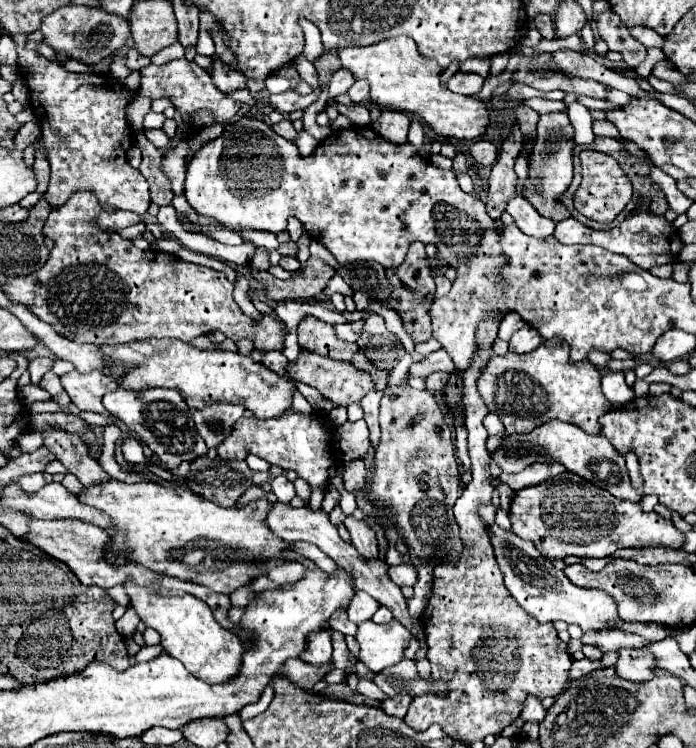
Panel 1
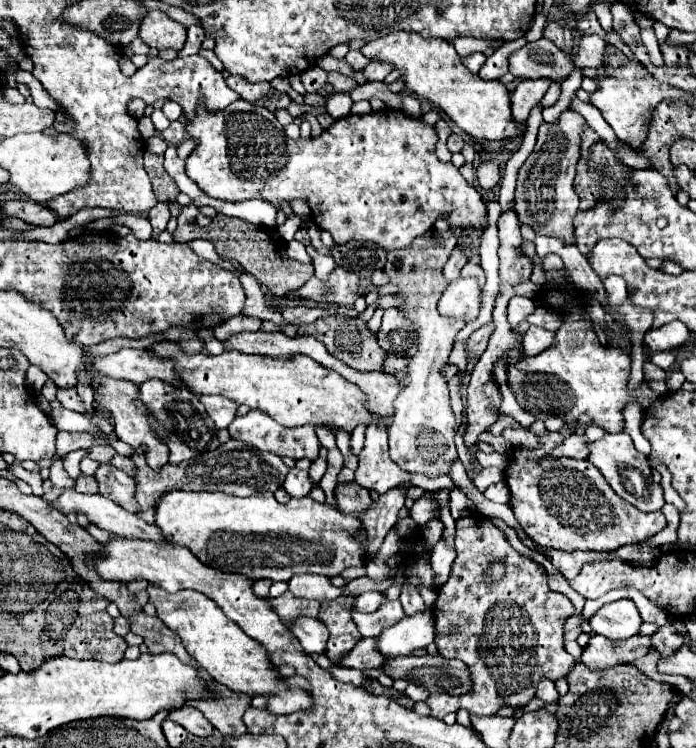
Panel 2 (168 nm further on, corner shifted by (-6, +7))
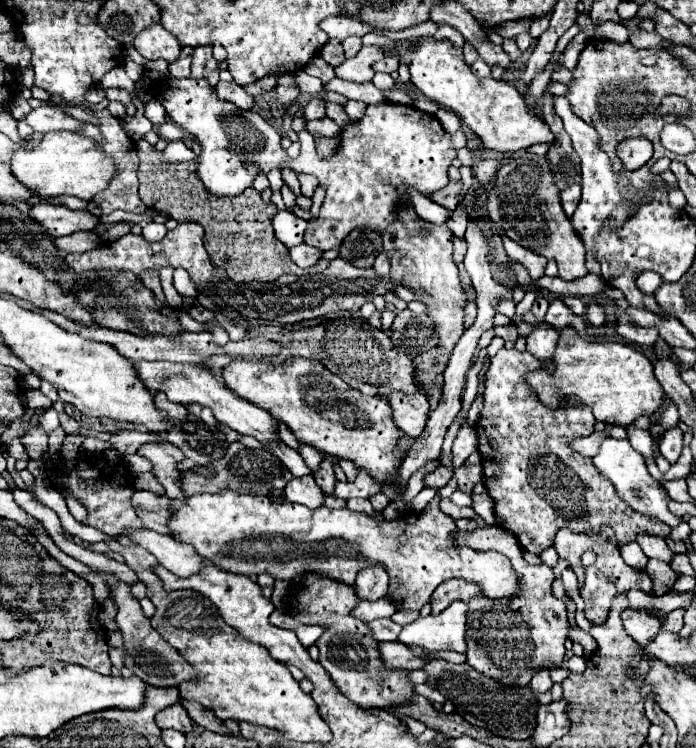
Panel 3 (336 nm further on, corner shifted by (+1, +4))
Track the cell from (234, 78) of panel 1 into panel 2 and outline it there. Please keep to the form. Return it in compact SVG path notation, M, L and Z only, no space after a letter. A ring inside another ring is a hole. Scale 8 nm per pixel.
M231 75L231 77L227 77L227 85L233 89L233 91L237 91L239 95L241 95L241 99L245 99L245 101L257 101L257 99L261 99L261 97L265 97L267 95L267 91L269 91L269 83L249 83L249 81L243 81L241 77L235 77L235 75Z

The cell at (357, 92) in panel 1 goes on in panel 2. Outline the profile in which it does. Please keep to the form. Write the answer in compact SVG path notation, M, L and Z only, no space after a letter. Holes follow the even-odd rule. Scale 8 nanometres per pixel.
M371 61L363 69L363 77L365 77L365 81L383 81L391 71L393 71L393 67L387 65L385 61Z

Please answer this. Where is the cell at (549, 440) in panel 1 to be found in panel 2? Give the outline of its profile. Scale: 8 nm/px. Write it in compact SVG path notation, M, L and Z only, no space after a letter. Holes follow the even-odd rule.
M615 433L615 435L603 435L599 441L591 441L589 445L589 457L587 461L591 461L607 479L607 483L611 485L611 489L623 497L625 501L629 501L631 505L635 505L637 509L643 511L657 511L665 505L663 501L663 489L651 479L651 469L647 463L647 457L641 455L635 447L629 435L625 433Z

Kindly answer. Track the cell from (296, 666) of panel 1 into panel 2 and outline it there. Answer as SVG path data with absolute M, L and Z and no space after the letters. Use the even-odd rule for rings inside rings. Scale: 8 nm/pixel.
M369 637L369 639L361 639L349 653L341 657L337 665L349 669L373 669L373 667L383 667L385 661L387 659L377 653L377 639Z

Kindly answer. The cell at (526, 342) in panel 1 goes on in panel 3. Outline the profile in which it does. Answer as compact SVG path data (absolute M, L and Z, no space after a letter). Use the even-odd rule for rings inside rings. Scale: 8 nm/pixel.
M536 328L526 338L528 340L526 350L530 354L542 358L542 360L552 358L554 350L556 350L556 344L558 344L558 336L560 336L560 330L556 330L556 328Z

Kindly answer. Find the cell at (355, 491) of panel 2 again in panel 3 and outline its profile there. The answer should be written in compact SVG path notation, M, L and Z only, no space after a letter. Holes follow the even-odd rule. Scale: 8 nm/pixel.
M324 458L320 462L320 468L314 472L314 478L316 478L316 484L322 488L322 492L326 496L330 496L332 490L334 490L334 482L336 482L336 476L334 476L334 470L332 470L332 462Z

